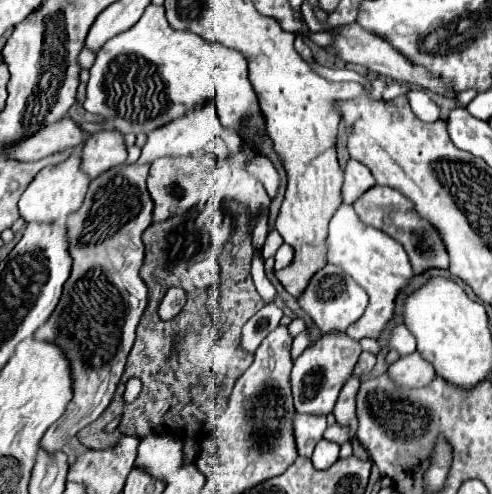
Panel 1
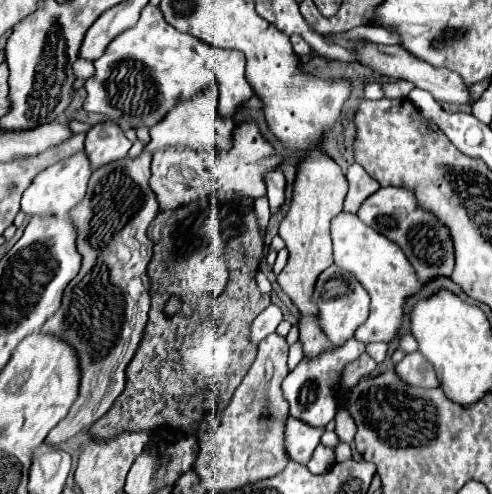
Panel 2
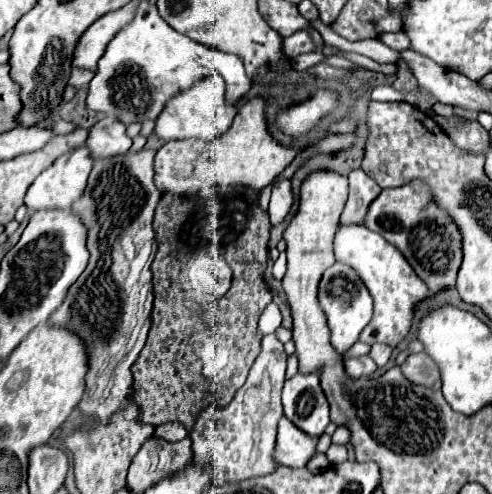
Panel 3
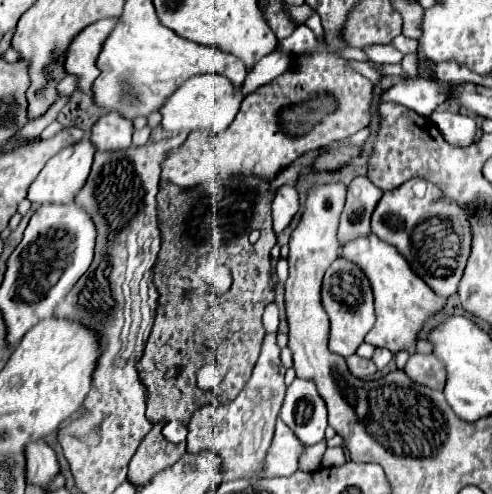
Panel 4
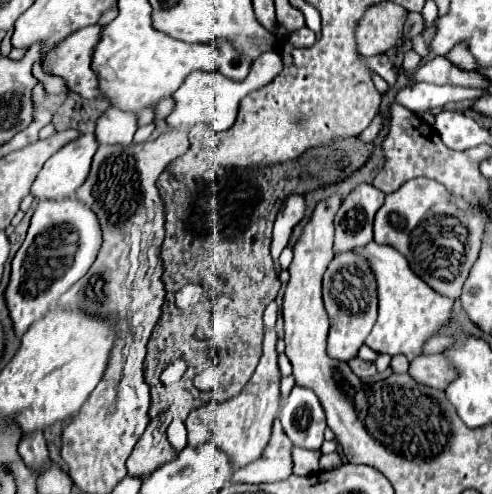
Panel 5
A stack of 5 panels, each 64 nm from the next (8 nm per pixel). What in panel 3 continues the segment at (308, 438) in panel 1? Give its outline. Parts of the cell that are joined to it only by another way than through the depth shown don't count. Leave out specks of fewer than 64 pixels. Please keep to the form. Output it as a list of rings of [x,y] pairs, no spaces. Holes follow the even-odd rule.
[[[282,418],[278,422],[278,438],[272,454],[276,466],[304,468],[308,464],[308,458],[314,454],[314,448],[316,440],[308,440],[308,436],[304,436],[304,432],[298,432],[298,428],[288,418]]]

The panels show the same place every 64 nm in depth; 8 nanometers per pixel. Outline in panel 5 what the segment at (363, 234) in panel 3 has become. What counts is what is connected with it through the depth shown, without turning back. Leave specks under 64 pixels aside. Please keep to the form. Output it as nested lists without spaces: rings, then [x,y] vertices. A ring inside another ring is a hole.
[[[370,242],[368,246],[358,248],[356,252],[360,252],[370,262],[378,282],[378,320],[370,336],[366,338],[366,346],[378,354],[404,354],[408,360],[414,360],[422,354],[422,346],[440,328],[450,324],[454,300],[434,292],[424,280],[420,280],[410,270],[404,256],[400,256],[400,252],[392,248],[384,248],[376,242]]]

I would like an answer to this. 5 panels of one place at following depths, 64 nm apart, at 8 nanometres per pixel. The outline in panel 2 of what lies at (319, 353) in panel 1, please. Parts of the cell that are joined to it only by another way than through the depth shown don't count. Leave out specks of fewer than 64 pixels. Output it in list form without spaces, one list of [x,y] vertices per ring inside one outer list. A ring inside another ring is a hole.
[[[348,340],[348,344],[334,348],[332,352],[324,352],[320,354],[316,360],[302,360],[294,372],[290,372],[282,384],[282,392],[284,398],[290,404],[290,416],[302,420],[308,426],[314,428],[324,428],[330,420],[334,420],[336,414],[336,402],[334,402],[334,384],[338,384],[338,376],[342,376],[344,366],[350,360],[356,360],[362,352],[366,350],[366,346],[358,340]]]

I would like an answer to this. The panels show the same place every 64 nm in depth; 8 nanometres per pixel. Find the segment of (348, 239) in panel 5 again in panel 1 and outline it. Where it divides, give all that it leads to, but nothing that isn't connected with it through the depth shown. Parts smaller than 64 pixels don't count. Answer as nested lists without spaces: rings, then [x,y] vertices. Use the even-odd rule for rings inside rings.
[[[350,160],[344,170],[344,204],[354,204],[372,186],[376,186],[376,182],[368,168],[356,160]]]

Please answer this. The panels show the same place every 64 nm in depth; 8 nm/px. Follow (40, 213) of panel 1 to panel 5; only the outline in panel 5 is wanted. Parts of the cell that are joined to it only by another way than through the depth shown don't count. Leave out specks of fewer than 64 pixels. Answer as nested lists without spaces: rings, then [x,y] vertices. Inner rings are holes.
[[[82,134],[80,138],[68,142],[42,166],[38,178],[32,184],[32,196],[38,202],[74,196],[76,188],[90,172],[90,162],[96,148],[98,142],[94,134]]]

